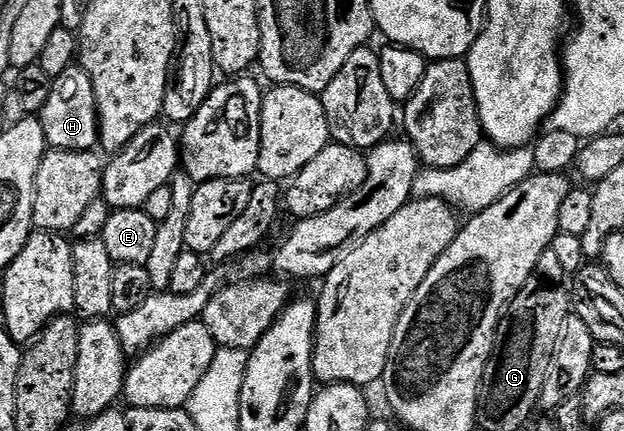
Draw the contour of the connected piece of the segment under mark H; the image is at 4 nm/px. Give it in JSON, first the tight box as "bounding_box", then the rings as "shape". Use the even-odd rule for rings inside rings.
{"bounding_box":[38,66,100,152],"shape":[[[79,66],[67,68],[62,74],[54,77],[50,98],[40,108],[38,119],[45,138],[48,139],[48,148],[57,152],[91,152],[100,142],[100,119],[96,109],[96,99],[94,98],[94,86],[84,69]]]}

